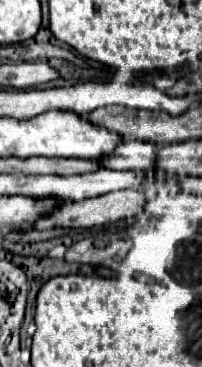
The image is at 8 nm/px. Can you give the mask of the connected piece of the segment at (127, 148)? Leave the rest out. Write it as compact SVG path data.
M123 141L123 145L117 145L115 151L111 151L107 157L99 159L99 165L103 169L113 169L113 171L123 171L123 169L135 169L135 171L145 171L153 169L155 155L159 147L143 141Z

